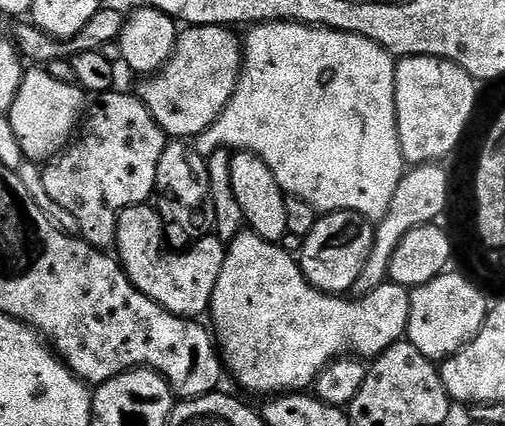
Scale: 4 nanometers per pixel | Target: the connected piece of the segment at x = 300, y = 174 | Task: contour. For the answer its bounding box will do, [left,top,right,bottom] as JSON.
[196,21,404,223]

